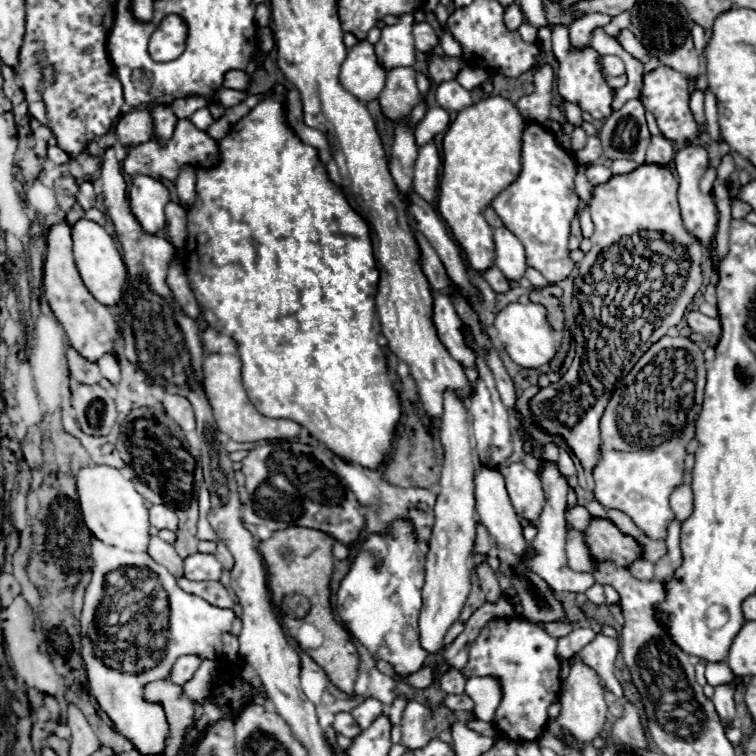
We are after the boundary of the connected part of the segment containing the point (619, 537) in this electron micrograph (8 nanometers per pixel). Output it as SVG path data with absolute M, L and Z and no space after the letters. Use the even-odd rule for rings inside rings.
M592 518L584 536L590 554L596 560L614 560L618 566L626 568L642 556L640 544L634 538L624 536L610 520Z

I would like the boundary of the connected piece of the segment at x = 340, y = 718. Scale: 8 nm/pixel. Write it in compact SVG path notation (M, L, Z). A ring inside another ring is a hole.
M348 712L336 714L332 726L334 726L336 732L340 732L340 734L344 734L344 736L348 736L348 738L356 738L356 736L360 734L360 728L358 728L356 720L354 720L352 714L348 714Z

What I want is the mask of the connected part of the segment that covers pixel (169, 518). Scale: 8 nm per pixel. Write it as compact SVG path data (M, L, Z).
M152 506L150 508L150 524L156 526L158 530L162 530L162 528L176 530L178 516L170 508L166 508L166 506Z

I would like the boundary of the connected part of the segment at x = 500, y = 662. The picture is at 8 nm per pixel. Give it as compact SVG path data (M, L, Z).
M496 618L490 620L470 646L470 658L464 676L496 676L502 688L502 702L496 712L494 726L510 740L536 740L548 722L548 706L558 700L560 692L560 660L556 654L558 640L542 626L526 620Z

